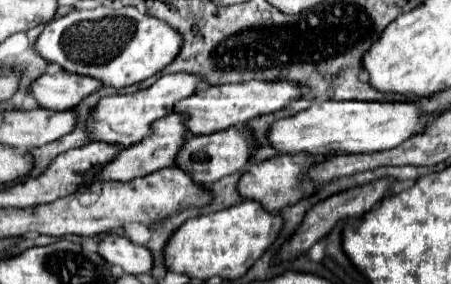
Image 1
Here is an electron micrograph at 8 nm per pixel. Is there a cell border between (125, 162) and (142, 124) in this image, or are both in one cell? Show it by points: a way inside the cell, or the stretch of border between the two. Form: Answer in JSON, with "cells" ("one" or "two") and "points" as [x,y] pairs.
{"cells":"two","points":[[123,148],[135,145],[142,141],[142,139],[152,135],[153,124],[158,119],[163,119],[166,115],[174,112]]}

